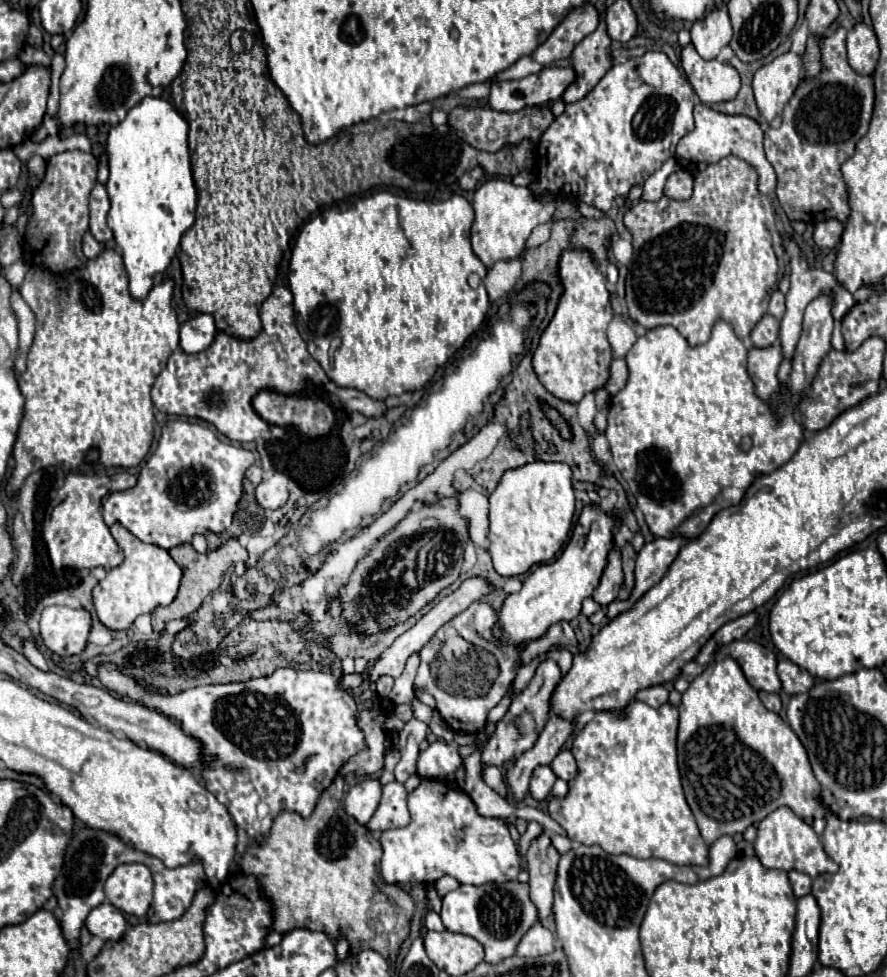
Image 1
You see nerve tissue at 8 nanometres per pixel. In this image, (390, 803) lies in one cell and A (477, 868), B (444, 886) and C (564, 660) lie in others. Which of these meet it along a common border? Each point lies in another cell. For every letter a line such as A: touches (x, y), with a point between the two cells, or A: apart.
A: touches (409, 816)
B: apart
C: apart

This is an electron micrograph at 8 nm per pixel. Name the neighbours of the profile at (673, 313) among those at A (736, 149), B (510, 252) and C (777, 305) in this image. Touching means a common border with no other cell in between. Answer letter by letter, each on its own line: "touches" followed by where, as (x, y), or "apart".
A: touches (743, 160)
B: apart
C: touches (768, 300)

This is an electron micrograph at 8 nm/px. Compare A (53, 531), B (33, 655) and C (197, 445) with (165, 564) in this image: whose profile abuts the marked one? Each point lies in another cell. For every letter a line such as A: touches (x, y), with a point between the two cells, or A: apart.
A: touches (119, 546)
B: apart
C: touches (137, 536)

